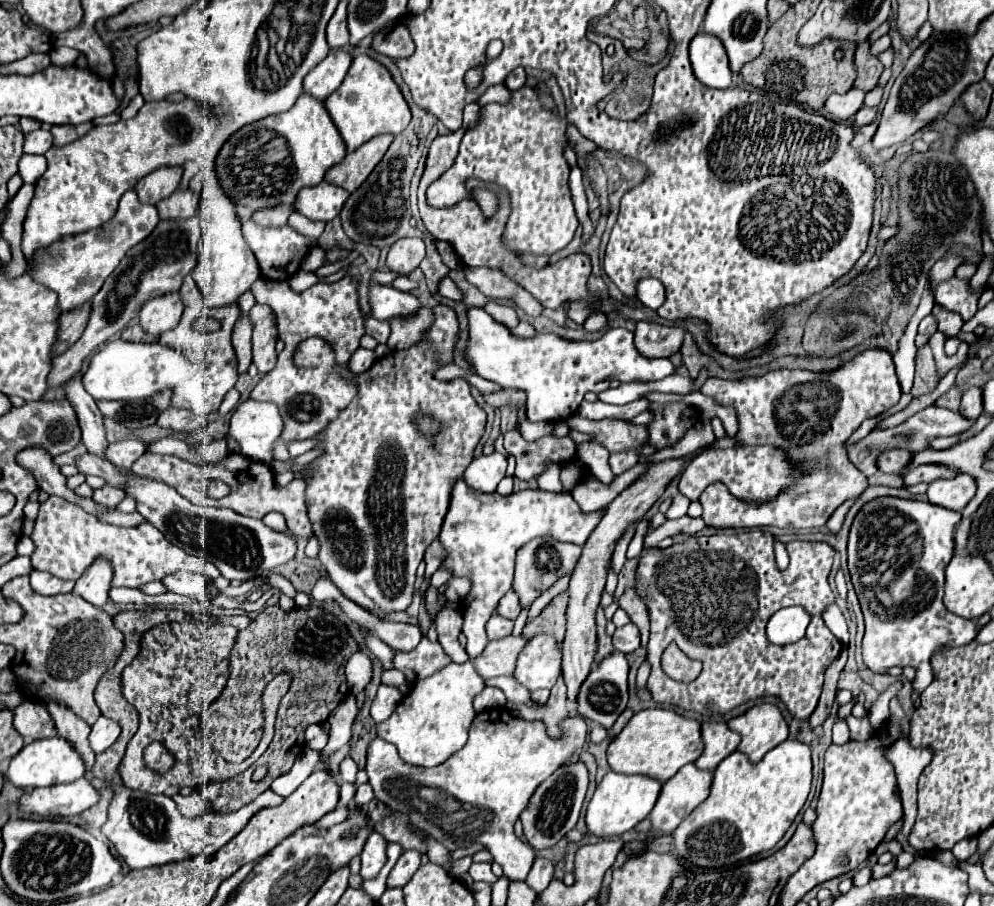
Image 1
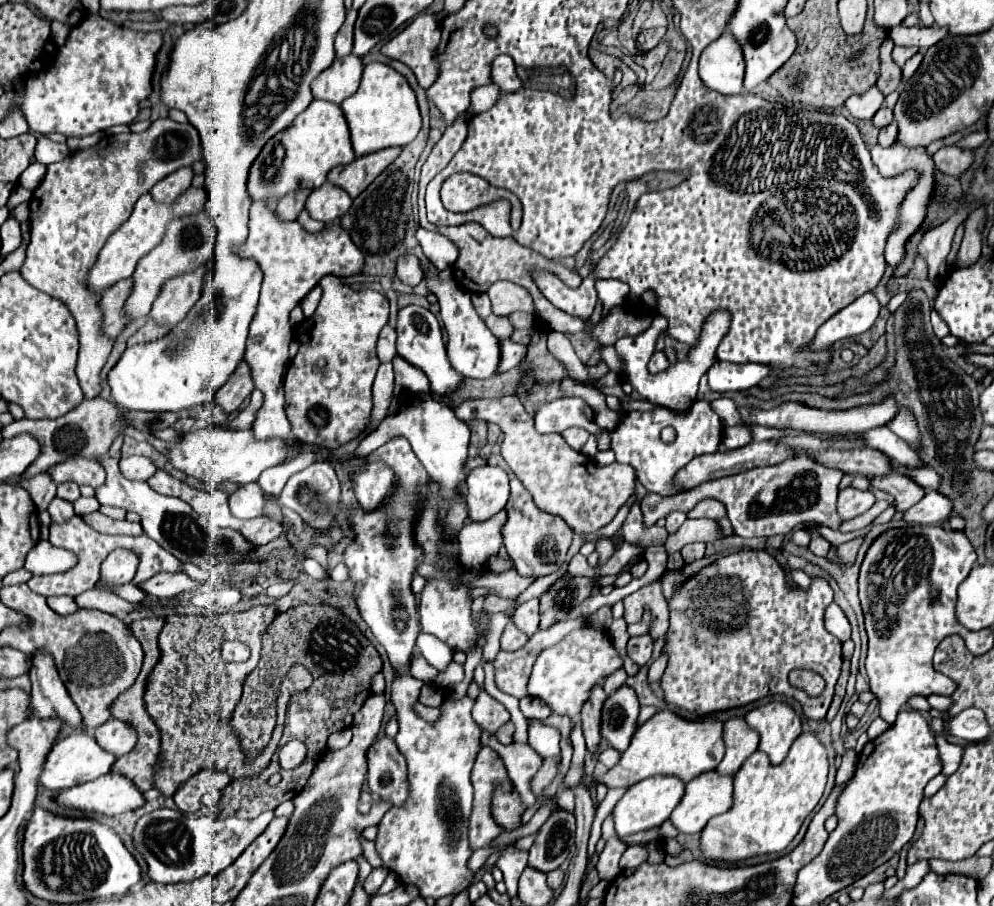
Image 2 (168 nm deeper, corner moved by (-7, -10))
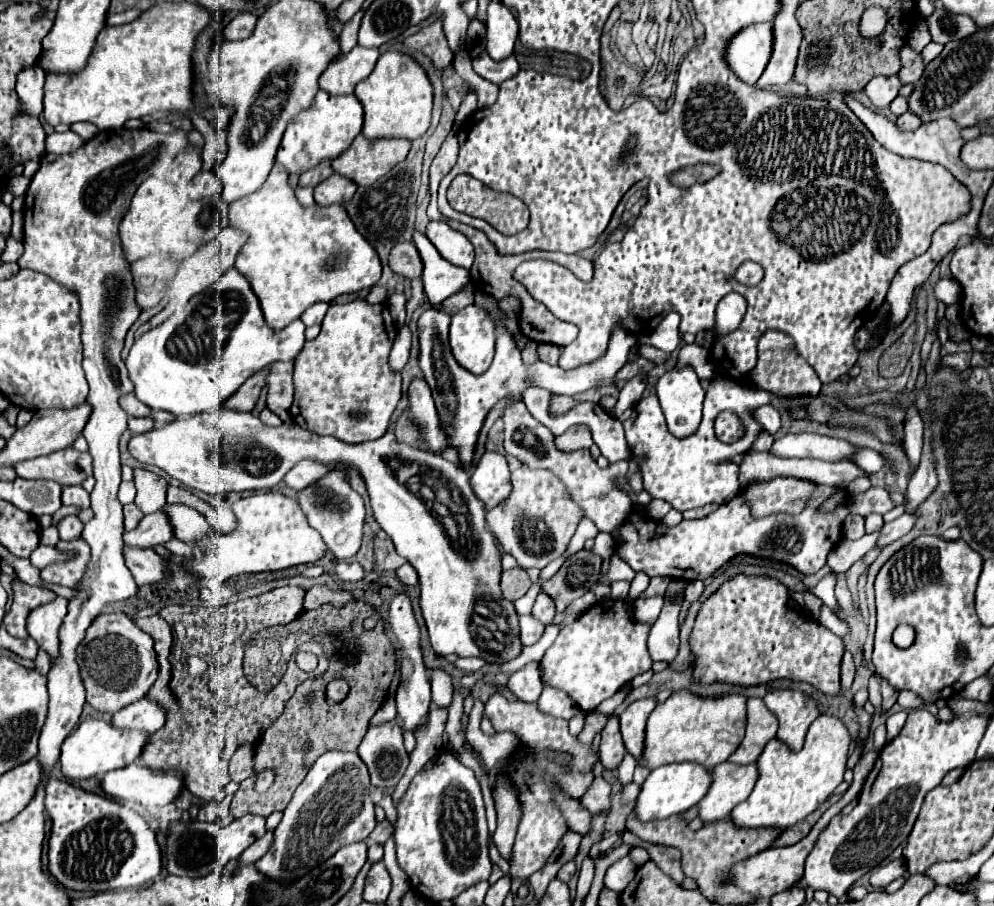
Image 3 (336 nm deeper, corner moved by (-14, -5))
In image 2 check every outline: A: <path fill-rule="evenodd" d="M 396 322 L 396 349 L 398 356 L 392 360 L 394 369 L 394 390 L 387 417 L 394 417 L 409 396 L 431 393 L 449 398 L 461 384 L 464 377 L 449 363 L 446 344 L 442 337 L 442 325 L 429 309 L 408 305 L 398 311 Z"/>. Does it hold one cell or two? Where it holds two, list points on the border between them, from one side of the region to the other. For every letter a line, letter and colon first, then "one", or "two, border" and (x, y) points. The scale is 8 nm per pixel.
A: two, border (398, 356), (400, 355), (424, 373), (428, 379), (428, 389), (430, 392)

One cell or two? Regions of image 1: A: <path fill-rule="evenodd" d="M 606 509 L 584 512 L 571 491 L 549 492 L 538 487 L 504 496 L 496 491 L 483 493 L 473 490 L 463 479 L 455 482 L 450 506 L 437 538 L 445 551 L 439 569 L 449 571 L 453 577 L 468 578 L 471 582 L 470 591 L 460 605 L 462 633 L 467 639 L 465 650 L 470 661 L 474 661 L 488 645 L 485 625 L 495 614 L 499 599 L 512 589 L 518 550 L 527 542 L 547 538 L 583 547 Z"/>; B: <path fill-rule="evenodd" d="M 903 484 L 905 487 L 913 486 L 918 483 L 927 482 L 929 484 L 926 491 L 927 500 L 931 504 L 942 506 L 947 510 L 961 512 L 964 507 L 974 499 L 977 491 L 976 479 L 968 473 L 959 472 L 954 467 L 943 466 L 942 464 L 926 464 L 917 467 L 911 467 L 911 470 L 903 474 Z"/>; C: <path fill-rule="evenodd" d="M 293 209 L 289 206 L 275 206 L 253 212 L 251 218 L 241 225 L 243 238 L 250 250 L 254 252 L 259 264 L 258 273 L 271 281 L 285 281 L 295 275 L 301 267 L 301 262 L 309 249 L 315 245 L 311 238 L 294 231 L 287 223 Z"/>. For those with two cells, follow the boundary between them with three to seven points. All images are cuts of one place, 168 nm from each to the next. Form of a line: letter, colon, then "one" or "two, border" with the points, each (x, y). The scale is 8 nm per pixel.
A: one
B: two, border (959, 473), (949, 478), (941, 477), (934, 479), (929, 484)
C: two, border (249, 220), (263, 227), (284, 225), (286, 222)

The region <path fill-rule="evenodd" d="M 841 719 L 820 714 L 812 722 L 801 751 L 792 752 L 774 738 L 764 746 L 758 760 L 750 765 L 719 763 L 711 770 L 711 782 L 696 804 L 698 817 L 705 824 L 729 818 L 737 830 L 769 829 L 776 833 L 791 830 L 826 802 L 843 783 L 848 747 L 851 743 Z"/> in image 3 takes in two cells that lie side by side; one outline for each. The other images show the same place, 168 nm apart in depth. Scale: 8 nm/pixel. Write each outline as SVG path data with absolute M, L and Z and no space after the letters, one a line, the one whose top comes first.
M820 714L808 728L801 751L792 752L778 739L770 740L755 762L756 784L748 799L732 809L729 822L737 830L769 829L776 833L791 830L804 822L843 783L851 743L846 728L841 719Z
M726 760L716 765L710 776L710 785L696 804L698 817L705 824L726 820L732 809L748 799L756 784L757 768L755 763L737 765Z

